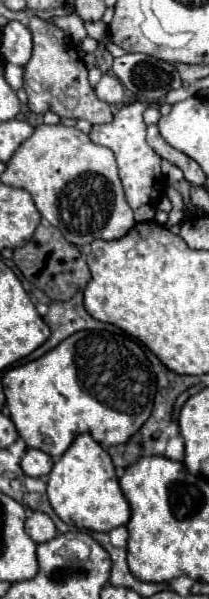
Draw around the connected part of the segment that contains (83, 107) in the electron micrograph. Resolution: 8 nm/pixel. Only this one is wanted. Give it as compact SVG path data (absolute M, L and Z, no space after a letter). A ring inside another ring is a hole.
M33 16L29 22L29 30L33 34L33 56L29 60L29 64L25 66L25 80L35 80L43 86L43 94L35 94L29 96L29 110L35 114L43 114L47 110L59 114L61 118L81 118L87 120L91 124L105 124L111 122L113 114L111 114L111 106L101 102L89 80L87 80L87 68L77 52L77 46L73 44L73 40L59 30L57 26Z

